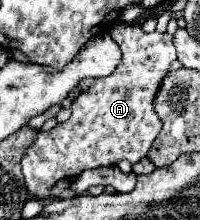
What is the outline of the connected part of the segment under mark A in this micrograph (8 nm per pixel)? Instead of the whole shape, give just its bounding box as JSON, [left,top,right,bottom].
[21,21,177,199]

